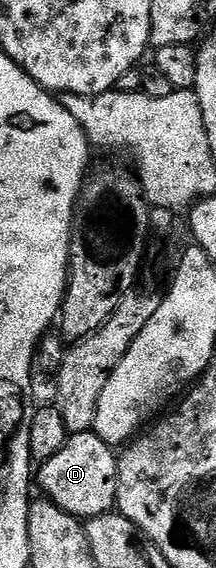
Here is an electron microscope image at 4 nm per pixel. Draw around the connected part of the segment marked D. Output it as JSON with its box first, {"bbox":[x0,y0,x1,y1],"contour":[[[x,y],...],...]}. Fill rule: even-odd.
{"bbox":[38,432,119,520],"contour":[[[94,432],[71,434],[65,448],[38,467],[38,489],[40,486],[50,502],[74,518],[86,520],[110,514],[119,501],[119,460],[113,447]]]}

